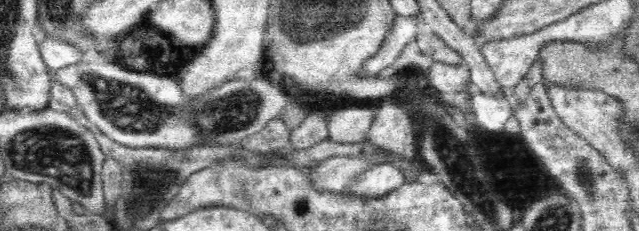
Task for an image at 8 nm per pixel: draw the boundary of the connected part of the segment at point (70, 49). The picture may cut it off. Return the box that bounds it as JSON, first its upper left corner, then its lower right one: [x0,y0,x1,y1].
[40,39,95,72]

